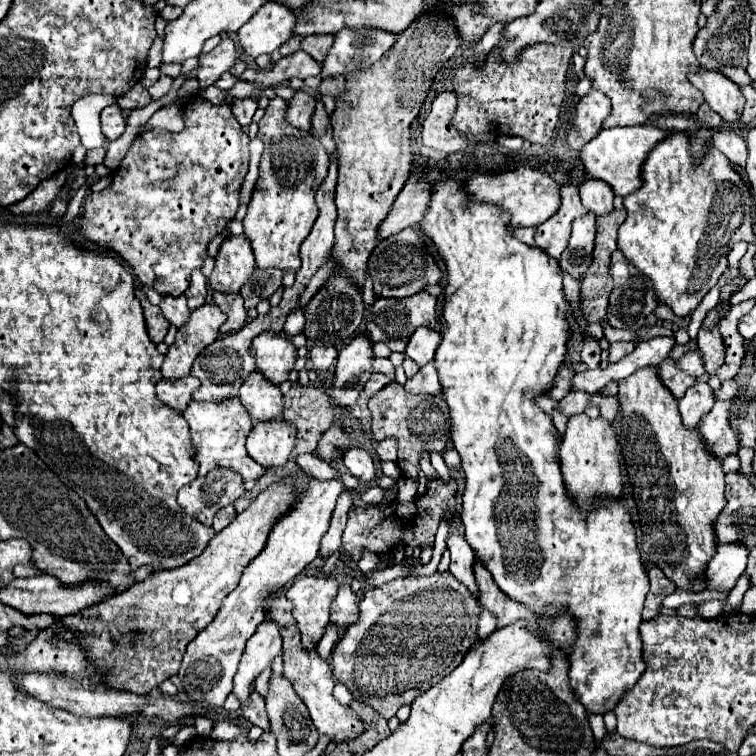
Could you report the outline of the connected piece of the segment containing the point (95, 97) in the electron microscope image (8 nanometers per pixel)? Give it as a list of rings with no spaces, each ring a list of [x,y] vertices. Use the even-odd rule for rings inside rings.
[[[88,94],[72,106],[72,118],[86,150],[94,150],[106,144],[106,138],[100,130],[100,112],[114,102],[116,98],[110,94]]]

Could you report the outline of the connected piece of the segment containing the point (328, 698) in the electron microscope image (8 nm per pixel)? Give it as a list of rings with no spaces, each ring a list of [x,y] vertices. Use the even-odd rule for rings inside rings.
[[[286,596],[272,598],[270,608],[268,608],[266,614],[272,616],[272,620],[278,624],[282,640],[284,640],[284,648],[286,648],[286,658],[282,658],[284,660],[284,676],[290,680],[290,684],[296,690],[296,694],[308,706],[310,718],[314,722],[314,726],[318,728],[318,732],[320,734],[328,734],[336,742],[342,742],[342,740],[348,740],[348,738],[356,738],[362,732],[362,722],[348,706],[340,706],[340,702],[336,702],[336,698],[332,696],[332,688],[334,688],[336,680],[332,676],[332,670],[330,670],[328,662],[320,658],[316,648],[312,648],[312,650],[302,648],[300,632],[298,632],[296,620],[292,616],[290,600]]]

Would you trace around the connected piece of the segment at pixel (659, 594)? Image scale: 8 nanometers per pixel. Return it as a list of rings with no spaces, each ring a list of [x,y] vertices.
[[[658,566],[648,570],[648,578],[650,578],[650,592],[644,602],[644,612],[642,612],[644,620],[656,618],[658,608],[662,606],[662,600],[676,590],[676,584],[672,580],[668,580],[668,576]]]

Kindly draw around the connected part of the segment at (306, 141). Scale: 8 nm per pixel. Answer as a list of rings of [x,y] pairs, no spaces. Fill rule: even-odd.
[[[282,98],[270,100],[264,118],[260,120],[258,138],[264,142],[260,160],[260,178],[248,204],[244,218],[244,232],[252,242],[258,268],[280,268],[282,272],[298,272],[300,244],[308,236],[318,208],[314,194],[328,174],[330,156],[320,140],[310,132],[294,128],[286,120],[286,102]]]

